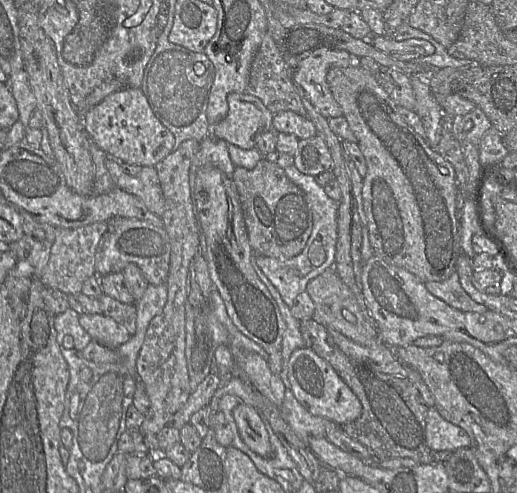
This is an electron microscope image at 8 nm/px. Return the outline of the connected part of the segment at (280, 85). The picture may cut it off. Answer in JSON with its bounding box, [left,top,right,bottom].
[245,32,307,117]

